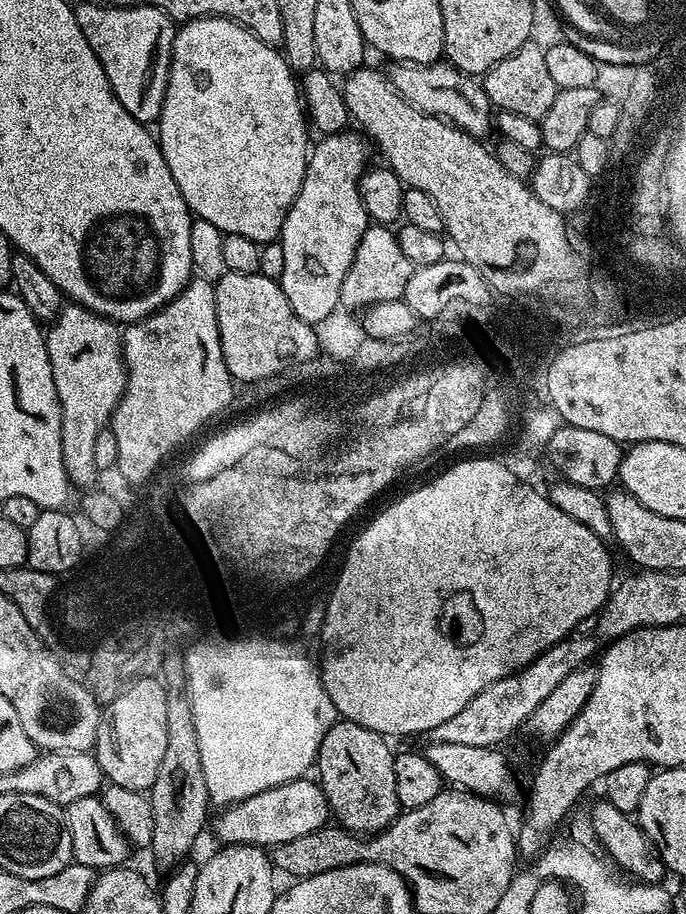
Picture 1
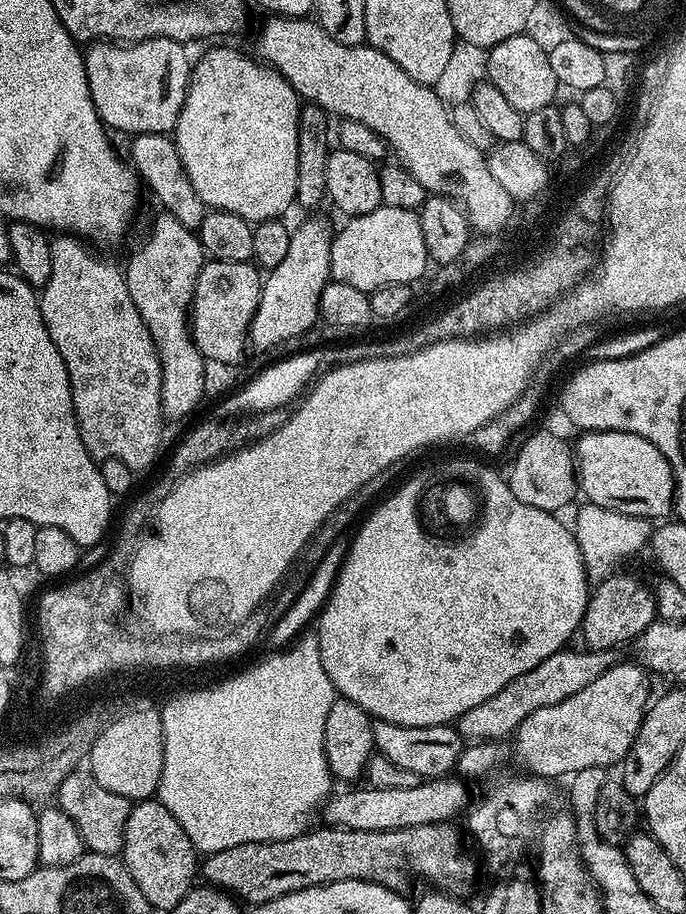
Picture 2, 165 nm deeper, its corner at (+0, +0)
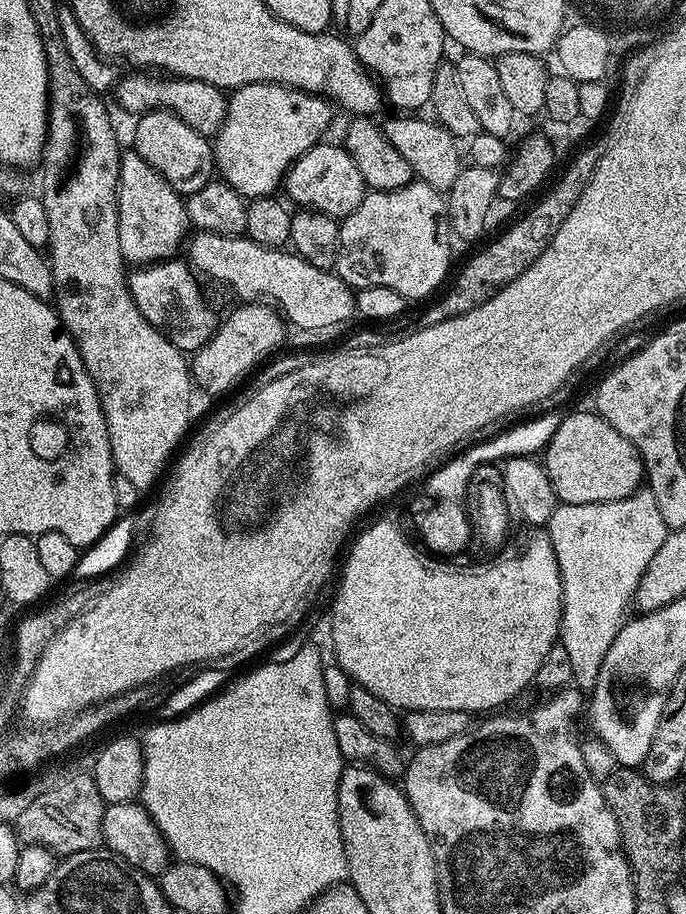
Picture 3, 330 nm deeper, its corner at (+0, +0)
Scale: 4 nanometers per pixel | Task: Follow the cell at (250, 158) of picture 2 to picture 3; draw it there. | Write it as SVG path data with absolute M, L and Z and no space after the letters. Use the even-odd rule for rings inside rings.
M244 84L235 89L228 96L224 125L214 137L219 175L245 198L273 195L283 185L288 167L327 137L332 111L325 97L286 84Z

